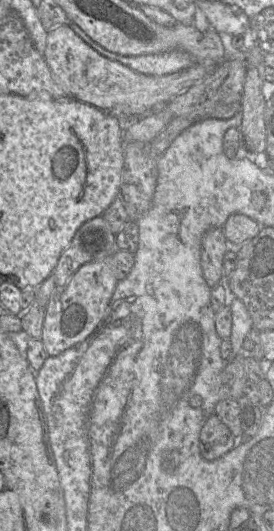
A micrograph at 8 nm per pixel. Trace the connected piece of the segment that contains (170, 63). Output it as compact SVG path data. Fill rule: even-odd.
M71 24L69 27L99 54L106 58L116 60L141 74L164 76L188 68L196 62L189 53L183 50L171 50L162 53L137 56L116 54L106 50L93 41L79 26L75 27L74 24Z

